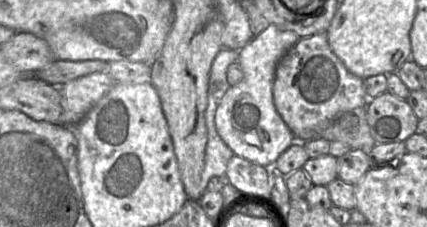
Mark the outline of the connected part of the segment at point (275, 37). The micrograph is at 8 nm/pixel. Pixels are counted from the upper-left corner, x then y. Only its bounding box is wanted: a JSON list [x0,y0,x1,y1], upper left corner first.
[215,23,299,167]

